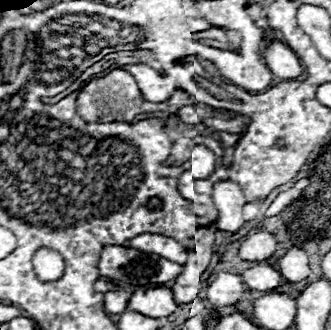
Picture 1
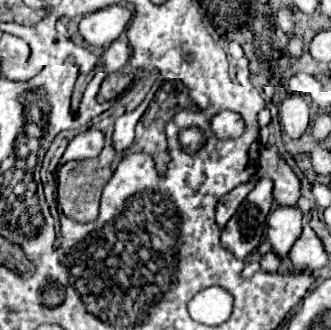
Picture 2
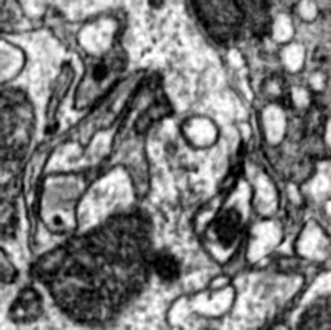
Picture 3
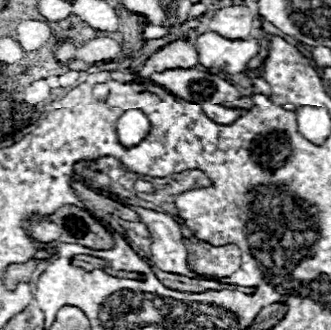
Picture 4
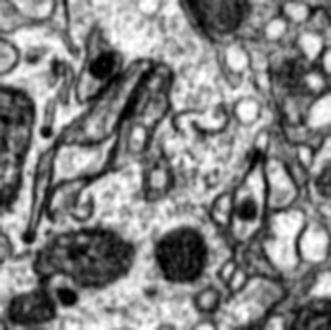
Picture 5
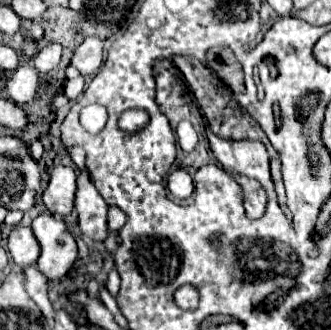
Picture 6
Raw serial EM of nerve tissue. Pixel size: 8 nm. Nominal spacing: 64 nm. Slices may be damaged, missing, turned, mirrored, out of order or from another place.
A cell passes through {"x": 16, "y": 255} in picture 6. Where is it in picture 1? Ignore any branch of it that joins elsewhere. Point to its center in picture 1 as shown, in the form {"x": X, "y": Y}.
{"x": 134, "y": 329}

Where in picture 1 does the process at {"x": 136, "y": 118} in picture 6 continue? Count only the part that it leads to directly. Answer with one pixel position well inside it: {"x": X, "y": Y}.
{"x": 227, "y": 198}

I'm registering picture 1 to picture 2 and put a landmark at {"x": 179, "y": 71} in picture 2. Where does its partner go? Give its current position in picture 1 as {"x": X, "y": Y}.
{"x": 263, "y": 140}

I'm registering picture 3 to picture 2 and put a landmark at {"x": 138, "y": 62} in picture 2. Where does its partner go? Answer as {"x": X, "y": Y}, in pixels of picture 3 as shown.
{"x": 137, "y": 70}

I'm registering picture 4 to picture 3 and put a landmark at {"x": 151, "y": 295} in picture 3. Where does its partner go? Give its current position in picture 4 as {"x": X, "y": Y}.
{"x": 298, "y": 162}

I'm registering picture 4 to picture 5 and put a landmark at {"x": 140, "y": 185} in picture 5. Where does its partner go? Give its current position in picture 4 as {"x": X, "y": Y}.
{"x": 203, "y": 197}

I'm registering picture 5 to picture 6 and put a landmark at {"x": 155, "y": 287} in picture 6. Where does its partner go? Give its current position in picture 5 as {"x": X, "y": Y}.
{"x": 183, "y": 282}

